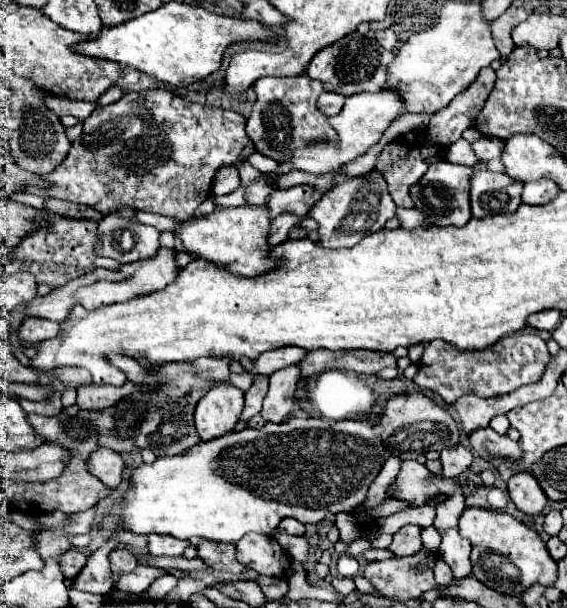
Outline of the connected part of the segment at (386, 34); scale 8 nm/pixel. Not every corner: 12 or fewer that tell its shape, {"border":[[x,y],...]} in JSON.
{"border":[[392,29],[376,31],[376,41],[392,51],[398,43]]}

